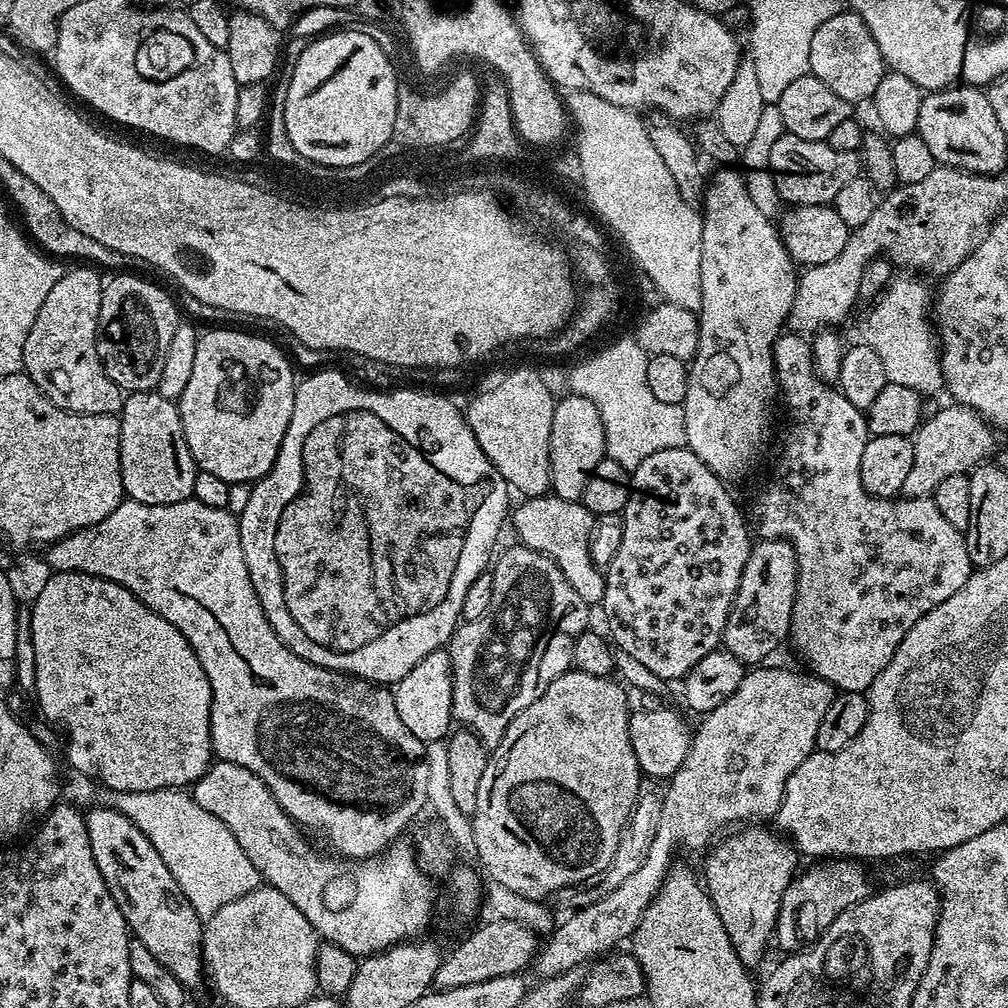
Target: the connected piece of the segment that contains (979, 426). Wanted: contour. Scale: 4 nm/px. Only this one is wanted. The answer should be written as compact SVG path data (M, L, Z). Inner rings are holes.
M952 402L949 405L949 408L938 409L932 417L929 415L911 437L914 466L910 466L910 474L904 483L904 496L931 497L938 482L950 478L950 474L971 473L973 468L987 461L997 447L997 433L987 420L962 404Z

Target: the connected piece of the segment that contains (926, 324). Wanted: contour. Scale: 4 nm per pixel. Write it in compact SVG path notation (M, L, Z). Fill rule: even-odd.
M900 274L889 281L865 314L860 332L864 335L863 343L878 354L890 384L910 386L910 390L927 394L944 388L944 375L940 369L938 337L930 319L930 288L928 292L927 286L912 276L915 275Z

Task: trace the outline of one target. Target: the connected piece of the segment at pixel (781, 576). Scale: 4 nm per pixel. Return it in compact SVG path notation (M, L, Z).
M757 539L742 570L740 589L728 611L723 647L746 666L756 666L780 643L789 639L788 631L796 597L796 555L784 540Z

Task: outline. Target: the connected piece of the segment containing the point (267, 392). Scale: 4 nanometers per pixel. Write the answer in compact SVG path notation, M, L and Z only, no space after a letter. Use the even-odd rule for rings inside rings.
M212 328L209 332L201 331L199 337L194 367L178 401L186 446L190 446L190 454L199 471L214 474L228 485L252 484L274 466L286 426L290 426L298 383L298 376L292 373L293 361L289 357L288 361L283 350L264 336L251 336L232 328Z

